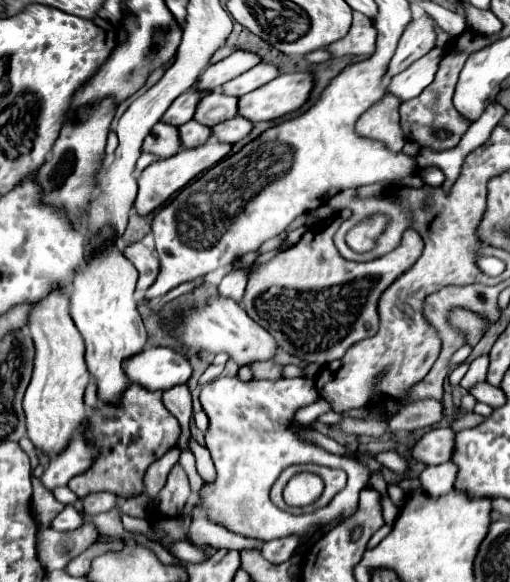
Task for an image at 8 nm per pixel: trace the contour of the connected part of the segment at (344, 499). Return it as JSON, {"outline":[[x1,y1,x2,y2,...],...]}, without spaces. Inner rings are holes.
{"outline":[[217,377,201,391,201,405,209,415,209,431,205,433,207,449,211,451,217,481,205,485,197,507,215,523,227,527,249,539,263,543,283,539,285,535,305,537,309,531,315,535,335,519,349,519,357,511,359,491,369,485,369,467,357,457,339,457,299,441,293,435,293,413,319,399,313,379,307,377,281,378,274,382,245,383,239,377],[295,463,325,463,331,469,345,469,347,487,333,497,333,501,311,515,295,517,277,509,269,499,269,489,281,471]]}

